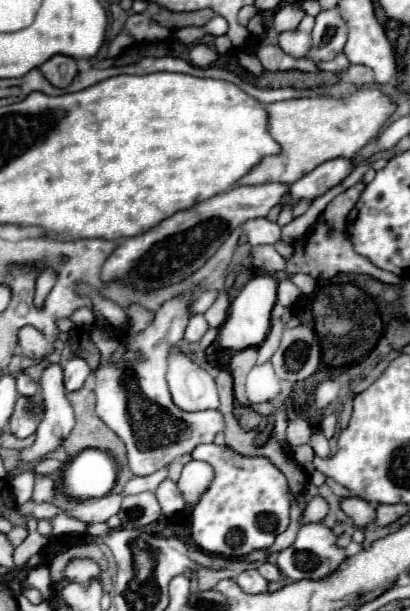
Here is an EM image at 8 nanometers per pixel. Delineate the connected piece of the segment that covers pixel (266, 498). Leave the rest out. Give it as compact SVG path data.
M215 443L211 445L199 445L191 453L193 459L207 461L215 469L215 479L199 505L191 513L191 537L193 541L207 553L223 555L229 559L243 557L255 549L267 549L279 533L283 533L289 525L288 486L285 476L265 457L247 457L231 447L219 447Z

